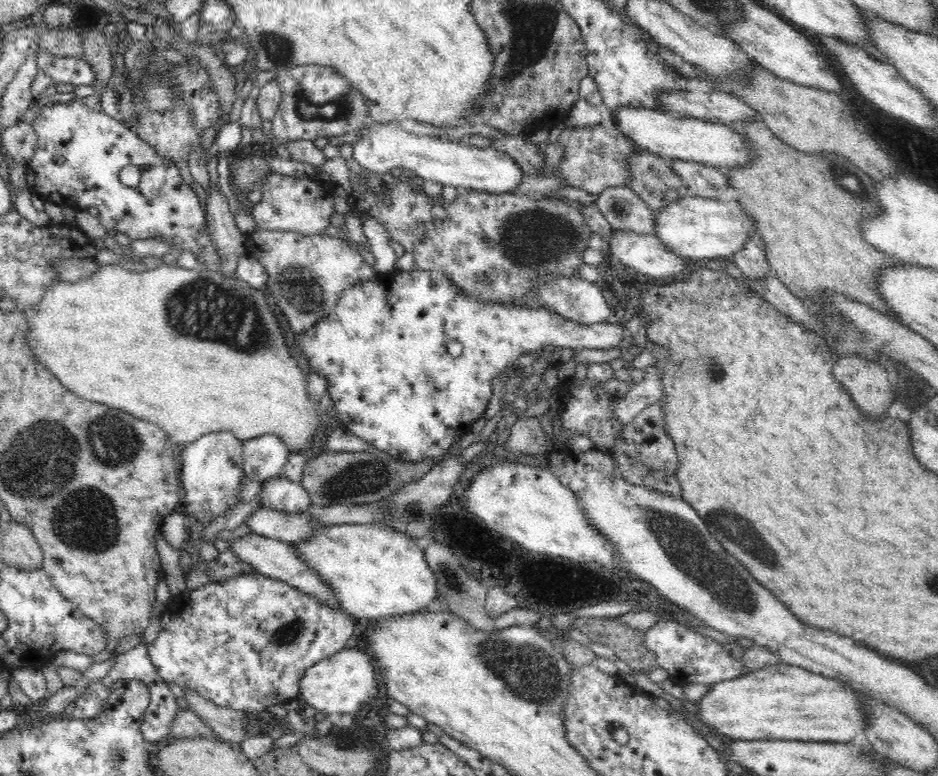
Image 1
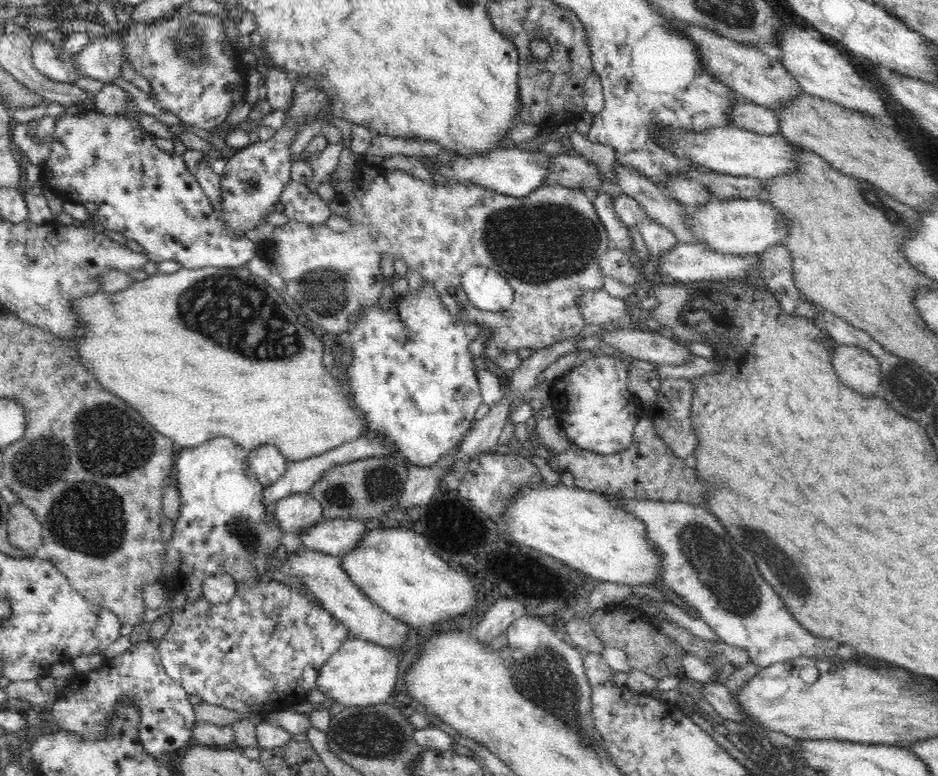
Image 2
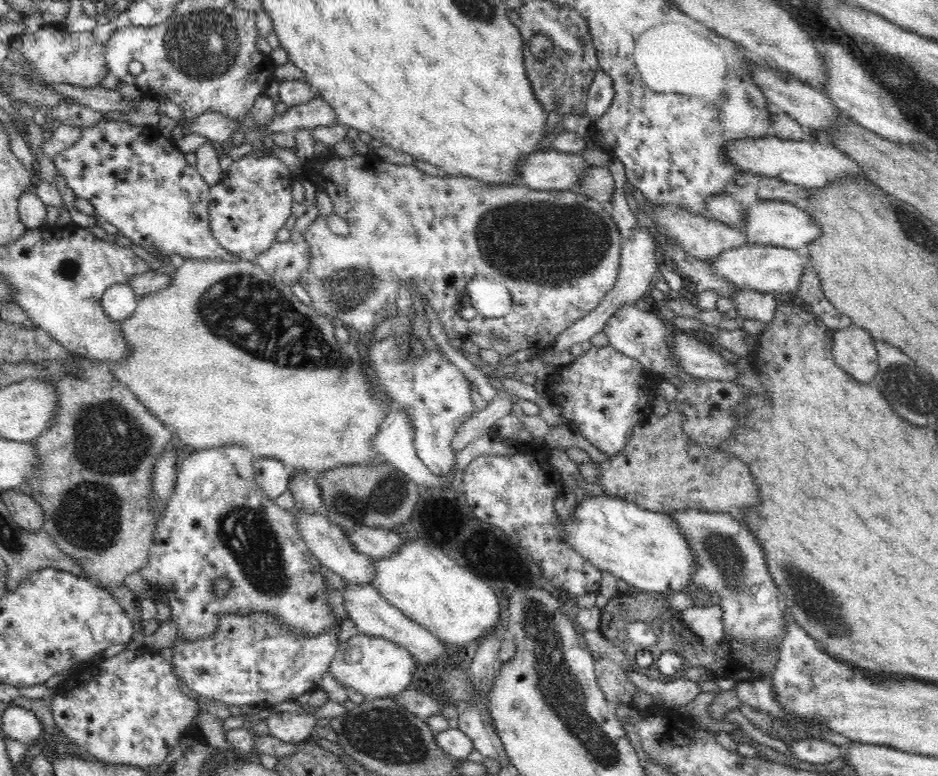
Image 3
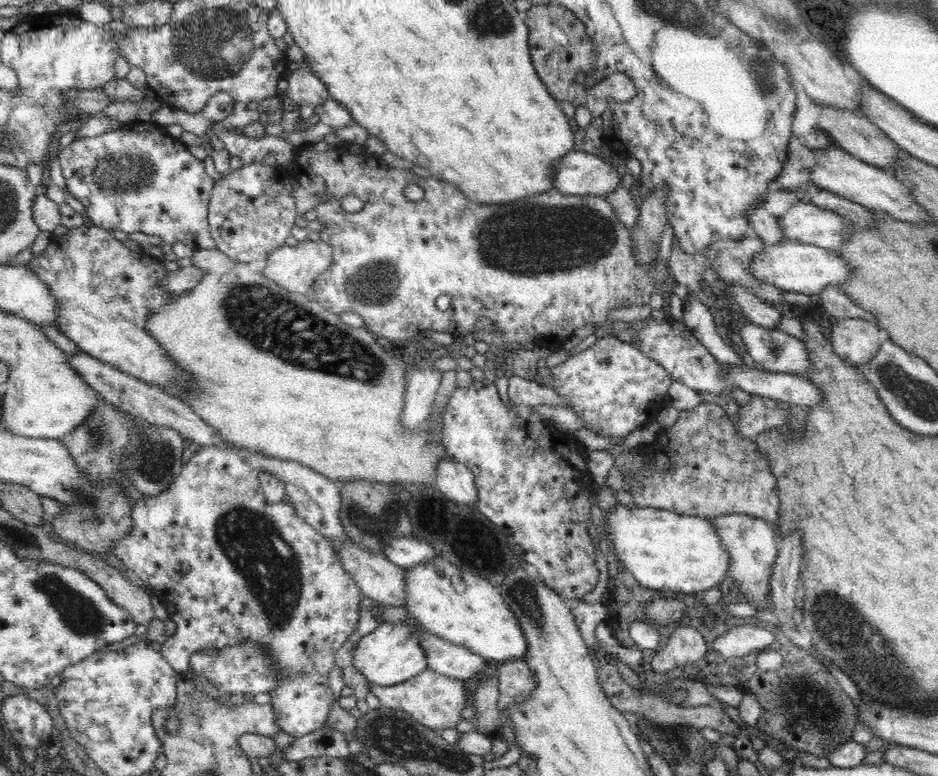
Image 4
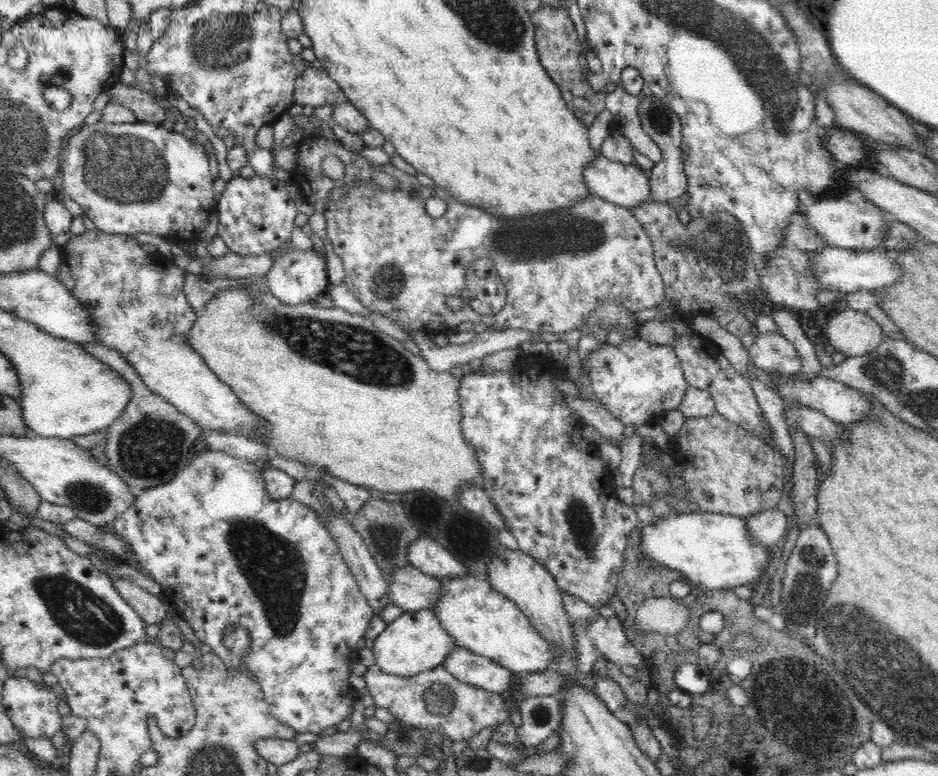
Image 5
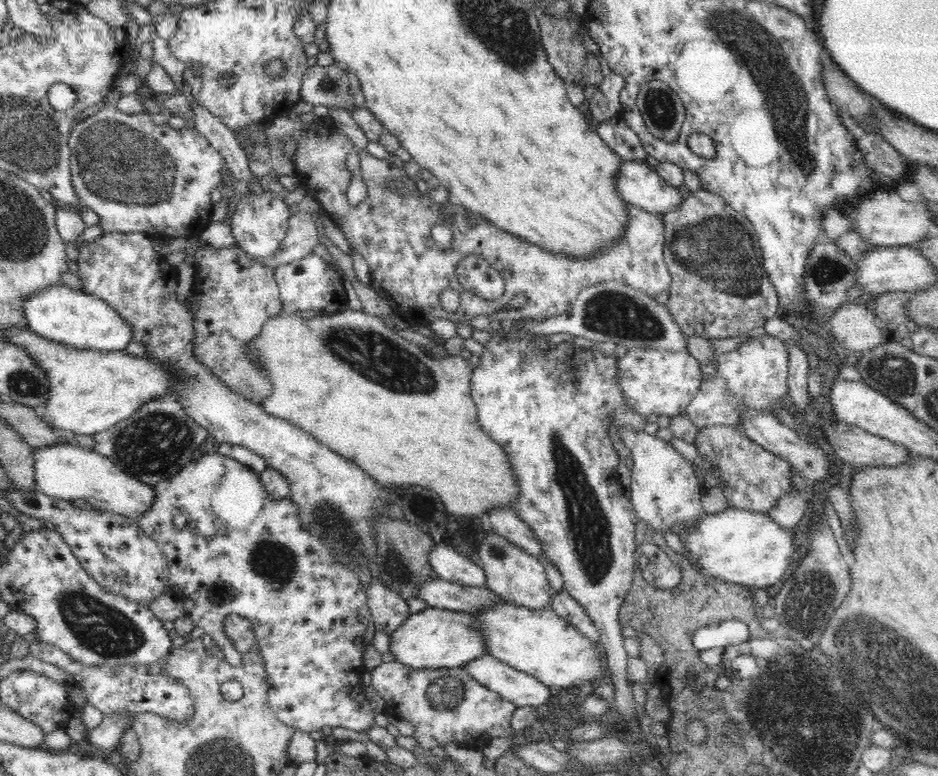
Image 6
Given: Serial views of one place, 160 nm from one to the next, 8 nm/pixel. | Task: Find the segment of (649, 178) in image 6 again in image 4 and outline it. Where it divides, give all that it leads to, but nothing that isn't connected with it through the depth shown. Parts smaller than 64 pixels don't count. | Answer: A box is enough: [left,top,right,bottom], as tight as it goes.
[553,150,622,196]

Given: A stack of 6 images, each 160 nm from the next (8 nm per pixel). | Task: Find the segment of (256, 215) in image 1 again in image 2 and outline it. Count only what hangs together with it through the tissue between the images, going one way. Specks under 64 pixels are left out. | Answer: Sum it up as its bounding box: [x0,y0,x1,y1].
[280,181,331,226]

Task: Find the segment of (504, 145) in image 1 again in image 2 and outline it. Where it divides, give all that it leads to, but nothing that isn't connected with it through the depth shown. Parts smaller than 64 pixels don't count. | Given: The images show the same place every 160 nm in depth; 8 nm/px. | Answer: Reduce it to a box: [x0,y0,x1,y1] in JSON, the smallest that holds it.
[543,153,604,202]

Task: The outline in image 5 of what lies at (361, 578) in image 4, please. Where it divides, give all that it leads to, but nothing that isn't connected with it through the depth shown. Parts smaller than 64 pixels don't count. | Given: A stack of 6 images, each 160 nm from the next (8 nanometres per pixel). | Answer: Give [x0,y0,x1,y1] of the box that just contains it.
[386,565,440,611]

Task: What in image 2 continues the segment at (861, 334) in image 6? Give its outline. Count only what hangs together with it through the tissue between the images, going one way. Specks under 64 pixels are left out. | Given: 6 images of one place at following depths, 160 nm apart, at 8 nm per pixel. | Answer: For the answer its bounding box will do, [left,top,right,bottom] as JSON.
[833,344,880,398]

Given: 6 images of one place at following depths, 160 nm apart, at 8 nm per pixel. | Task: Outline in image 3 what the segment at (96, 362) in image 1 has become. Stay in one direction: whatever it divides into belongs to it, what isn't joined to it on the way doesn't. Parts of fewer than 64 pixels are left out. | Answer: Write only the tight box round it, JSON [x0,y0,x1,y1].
[111,260,391,472]

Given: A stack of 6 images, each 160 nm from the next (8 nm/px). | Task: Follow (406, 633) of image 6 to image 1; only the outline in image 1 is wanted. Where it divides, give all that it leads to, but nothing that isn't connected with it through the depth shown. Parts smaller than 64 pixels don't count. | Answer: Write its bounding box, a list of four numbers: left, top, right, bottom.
[298,648,380,717]

